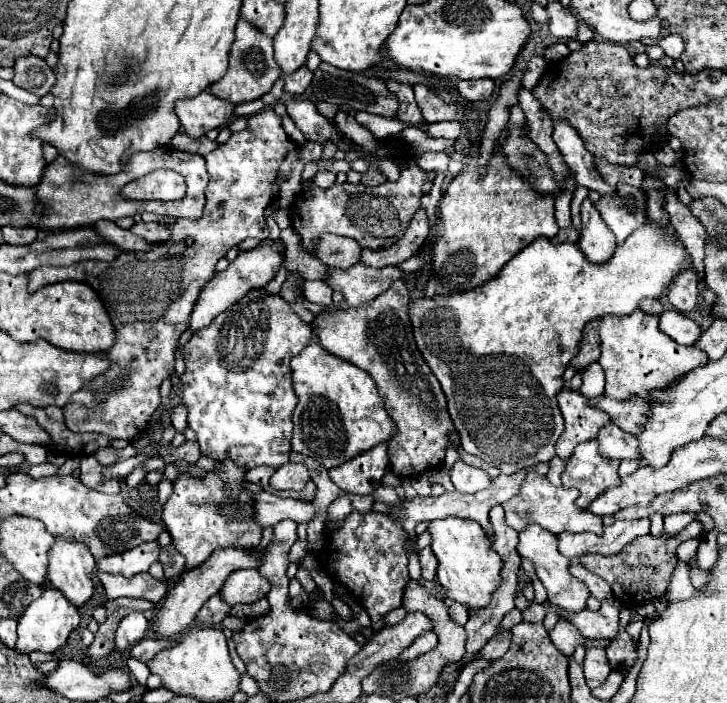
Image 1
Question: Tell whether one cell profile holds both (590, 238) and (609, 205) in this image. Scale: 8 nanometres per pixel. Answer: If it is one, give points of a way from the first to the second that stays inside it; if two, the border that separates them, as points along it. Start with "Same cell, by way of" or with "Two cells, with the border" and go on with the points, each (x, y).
Two cells, with the border (594, 204), (601, 219), (614, 233), (618, 246)

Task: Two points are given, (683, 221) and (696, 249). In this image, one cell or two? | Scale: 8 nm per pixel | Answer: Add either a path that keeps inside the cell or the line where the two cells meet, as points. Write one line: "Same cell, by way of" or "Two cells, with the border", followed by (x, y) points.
Same cell, by way of (693, 235)

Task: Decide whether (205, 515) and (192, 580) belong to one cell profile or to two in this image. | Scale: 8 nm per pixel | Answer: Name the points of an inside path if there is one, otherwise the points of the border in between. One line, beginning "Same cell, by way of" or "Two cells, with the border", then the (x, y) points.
Two cells, with the border (183, 572), (187, 572), (191, 569), (200, 567), (213, 554), (215, 547), (237, 548), (242, 550), (257, 549)

